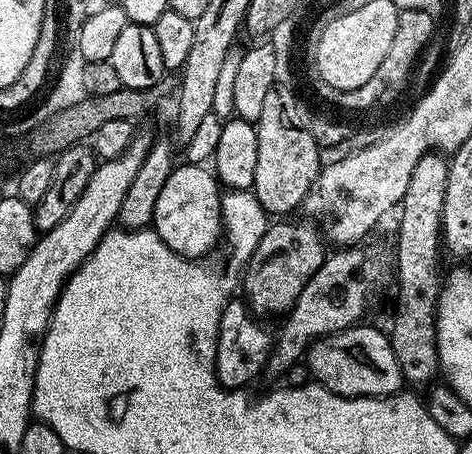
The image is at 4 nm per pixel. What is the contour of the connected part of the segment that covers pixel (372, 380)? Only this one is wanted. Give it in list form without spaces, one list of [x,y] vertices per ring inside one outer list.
[[[360,322],[350,328],[314,341],[305,353],[310,379],[338,396],[394,396],[404,387],[397,354],[393,354],[390,335]]]

